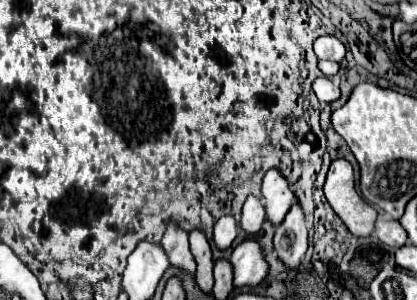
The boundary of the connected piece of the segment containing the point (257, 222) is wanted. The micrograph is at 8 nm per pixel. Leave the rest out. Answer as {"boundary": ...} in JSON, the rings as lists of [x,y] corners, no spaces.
{"boundary":[[[249,195],[247,201],[245,201],[245,205],[243,205],[243,217],[241,217],[239,225],[249,235],[255,235],[261,229],[263,221],[265,221],[265,207],[263,207],[263,203],[259,201],[259,197]]]}

